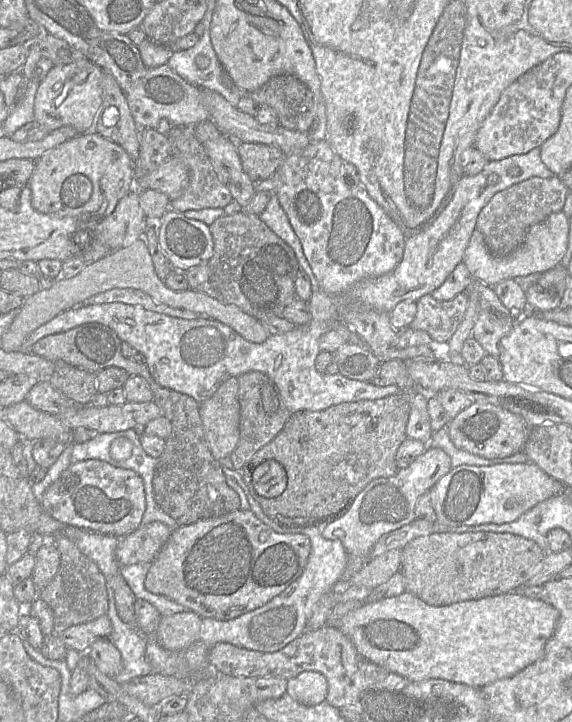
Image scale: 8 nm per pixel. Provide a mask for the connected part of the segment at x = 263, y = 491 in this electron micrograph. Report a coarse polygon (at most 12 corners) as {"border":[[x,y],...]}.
{"border":[[408,394],[291,413],[243,466],[270,518],[316,526],[398,472]]}

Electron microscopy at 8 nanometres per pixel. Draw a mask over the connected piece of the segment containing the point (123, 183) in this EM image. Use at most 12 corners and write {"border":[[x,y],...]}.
{"border":[[90,131],[38,158],[32,206],[85,222],[136,188],[125,149]]}

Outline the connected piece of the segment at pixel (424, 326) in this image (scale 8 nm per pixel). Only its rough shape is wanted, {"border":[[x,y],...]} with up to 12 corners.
{"border":[[467,293],[416,301],[409,328],[443,349],[462,323]]}

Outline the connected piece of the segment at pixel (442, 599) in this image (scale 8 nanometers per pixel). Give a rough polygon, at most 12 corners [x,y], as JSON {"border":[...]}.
{"border":[[512,533],[402,549],[406,591],[442,606],[518,592],[548,555]]}

